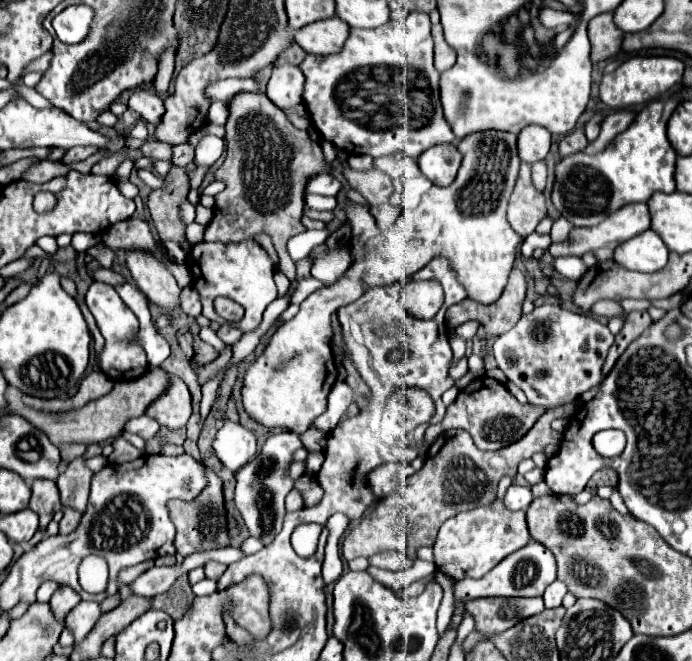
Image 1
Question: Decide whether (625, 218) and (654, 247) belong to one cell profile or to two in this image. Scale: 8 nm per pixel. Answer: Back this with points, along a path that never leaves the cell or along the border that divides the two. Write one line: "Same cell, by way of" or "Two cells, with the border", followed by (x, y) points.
Two cells, with the border (613, 251), (620, 244), (630, 240), (630, 238), (635, 238), (638, 234), (651, 229)

